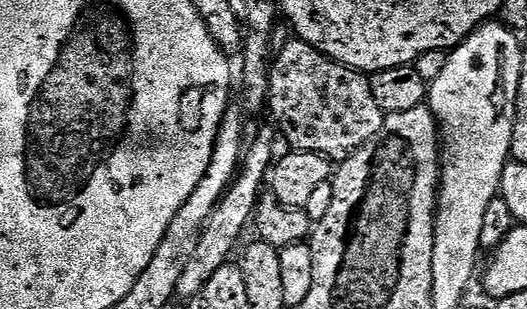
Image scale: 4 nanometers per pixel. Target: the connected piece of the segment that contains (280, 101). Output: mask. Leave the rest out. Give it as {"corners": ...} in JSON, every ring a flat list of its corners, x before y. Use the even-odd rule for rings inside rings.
{"corners":[[290,39,290,43,285,43,282,47,280,44,273,56,273,68,269,71,268,114,273,114,272,122,280,138,282,135,290,143,288,146,292,150,323,155,329,161,344,161,354,155,364,143,374,139,385,124,386,114,379,109,371,94,369,75,337,62,304,39]]}

